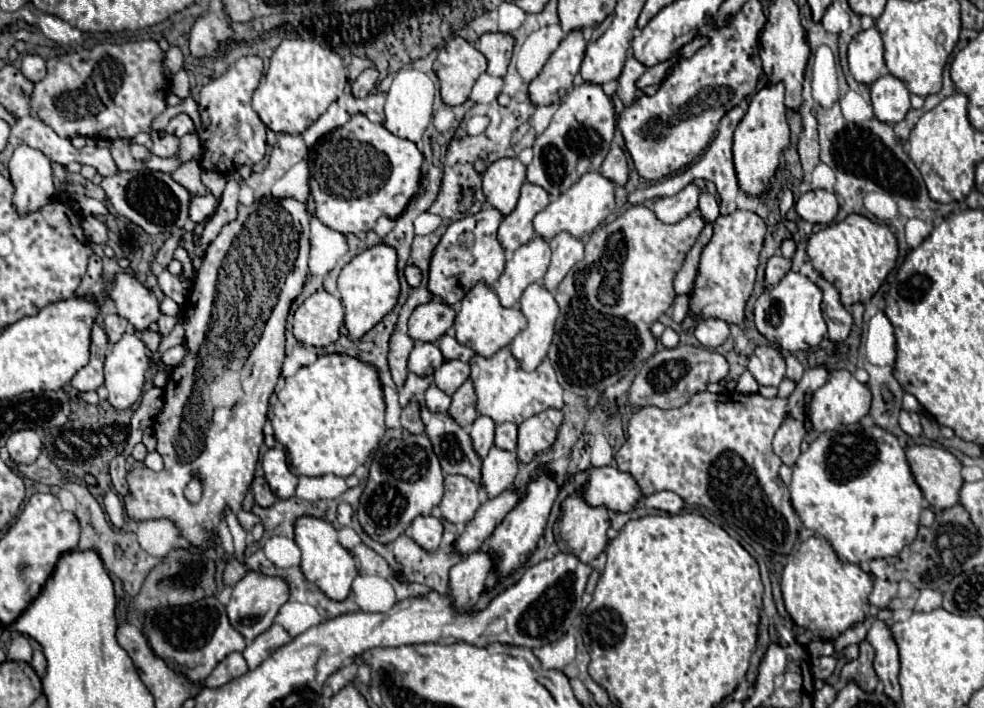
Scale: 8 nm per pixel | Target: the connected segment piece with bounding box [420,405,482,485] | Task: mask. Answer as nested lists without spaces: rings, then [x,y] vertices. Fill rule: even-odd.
[[[420,405],[420,415],[442,471],[450,475],[464,475],[480,485],[482,461],[472,447],[470,435],[446,413],[430,413],[424,405]]]

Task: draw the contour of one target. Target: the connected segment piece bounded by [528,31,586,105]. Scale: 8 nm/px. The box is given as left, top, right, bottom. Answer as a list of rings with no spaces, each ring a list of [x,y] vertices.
[[[572,31],[564,37],[560,47],[550,55],[540,75],[528,85],[532,105],[558,103],[572,87],[574,75],[580,71],[586,41],[582,31]]]

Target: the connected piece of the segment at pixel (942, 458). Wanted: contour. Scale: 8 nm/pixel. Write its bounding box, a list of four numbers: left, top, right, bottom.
[906,445,964,509]

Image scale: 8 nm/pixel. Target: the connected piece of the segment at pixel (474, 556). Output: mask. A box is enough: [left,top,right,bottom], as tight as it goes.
[448,549,494,611]

